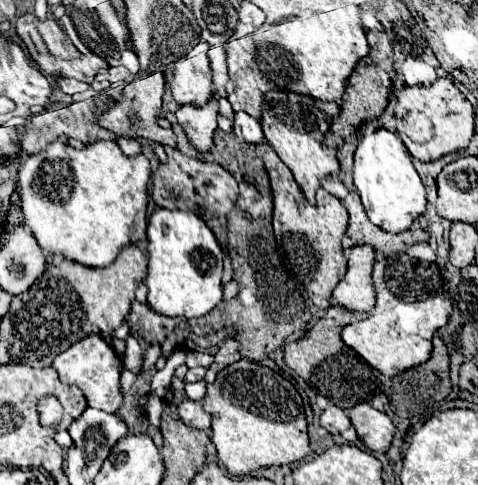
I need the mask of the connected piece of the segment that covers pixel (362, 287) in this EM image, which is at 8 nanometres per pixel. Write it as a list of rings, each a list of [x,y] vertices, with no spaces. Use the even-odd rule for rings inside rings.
[[[354,246],[344,250],[348,260],[348,272],[334,288],[334,300],[348,310],[370,312],[376,304],[374,284],[372,284],[372,266],[374,250],[370,246]]]

